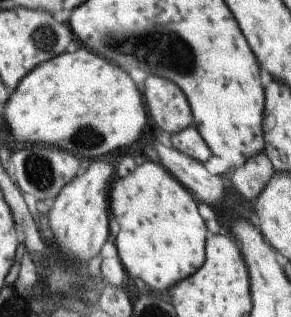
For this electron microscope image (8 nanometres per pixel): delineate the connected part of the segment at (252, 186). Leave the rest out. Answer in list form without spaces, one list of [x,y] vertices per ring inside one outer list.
[[[266,151],[248,159],[232,174],[231,180],[235,190],[246,200],[256,202],[260,193],[267,187],[275,168]]]

